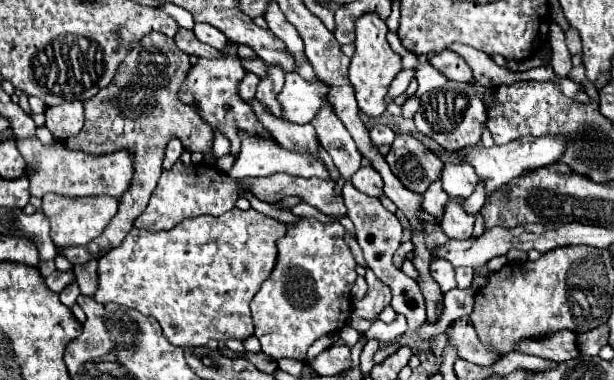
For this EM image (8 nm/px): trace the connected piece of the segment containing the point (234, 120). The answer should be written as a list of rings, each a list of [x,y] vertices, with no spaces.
[[[229,43],[221,53],[223,57],[219,59],[199,59],[189,75],[187,75],[187,83],[183,85],[183,91],[179,93],[179,99],[183,99],[183,103],[197,103],[203,119],[207,119],[207,123],[213,129],[221,129],[221,133],[231,141],[231,153],[237,155],[239,151],[239,137],[235,135],[235,131],[245,129],[251,131],[251,135],[267,135],[267,131],[263,131],[263,127],[259,127],[259,121],[255,119],[255,113],[251,111],[251,107],[247,107],[247,103],[243,99],[239,99],[237,93],[237,81],[243,79],[245,69],[241,65],[241,57],[237,55],[239,43]]]

